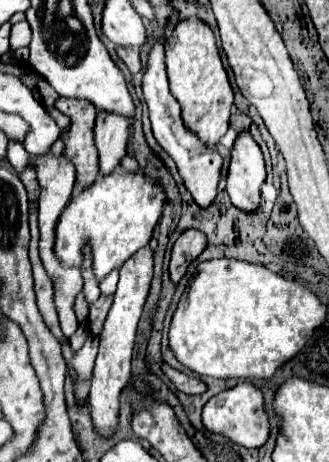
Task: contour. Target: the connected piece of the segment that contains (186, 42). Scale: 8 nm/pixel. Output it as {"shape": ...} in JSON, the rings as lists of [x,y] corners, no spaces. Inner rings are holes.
{"shape":[[[185,18],[177,24],[171,38],[165,42],[167,78],[175,100],[181,104],[183,124],[205,144],[215,146],[229,128],[233,108],[233,90],[223,68],[215,36],[199,18]]]}

